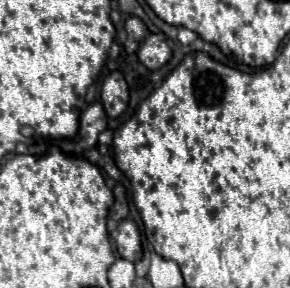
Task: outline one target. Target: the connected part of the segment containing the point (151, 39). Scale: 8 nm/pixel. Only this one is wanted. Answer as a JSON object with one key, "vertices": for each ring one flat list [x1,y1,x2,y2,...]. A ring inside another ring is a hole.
{"vertices":[[162,32,150,34,138,50,138,58,140,62,148,68,148,70,158,70,160,66,164,66,170,58,172,58,172,50,168,46,168,38]]}

